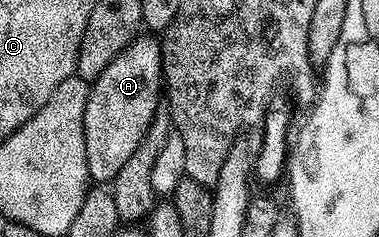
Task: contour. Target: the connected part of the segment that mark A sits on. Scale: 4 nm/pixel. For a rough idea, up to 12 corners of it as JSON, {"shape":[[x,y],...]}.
{"shape":[[131,42],[89,85],[90,180],[113,181],[160,107],[160,48]]}

